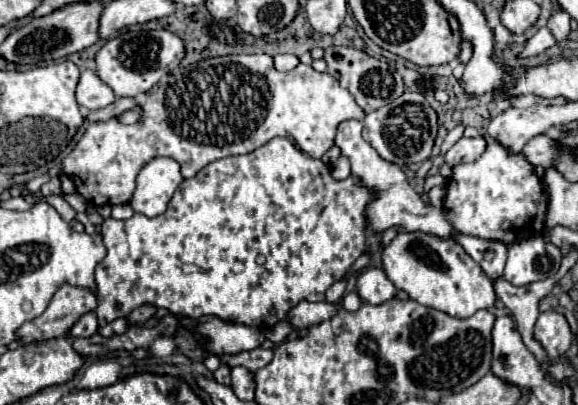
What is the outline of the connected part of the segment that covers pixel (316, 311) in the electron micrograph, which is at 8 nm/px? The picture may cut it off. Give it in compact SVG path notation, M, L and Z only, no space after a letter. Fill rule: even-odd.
M301 301L295 309L291 309L287 313L287 319L291 321L291 327L295 331L299 331L299 329L307 329L311 325L317 325L321 321L327 321L329 317L333 317L339 311L339 307L341 305L327 303L327 301L319 301L319 303Z

